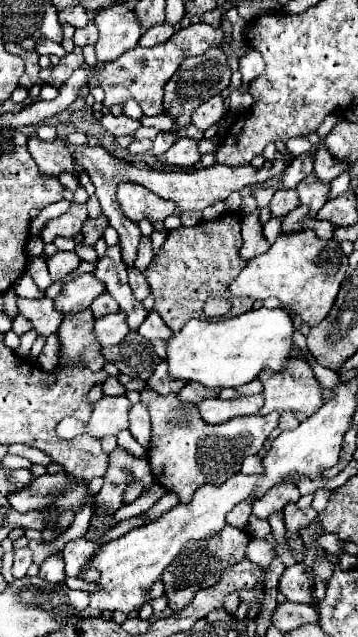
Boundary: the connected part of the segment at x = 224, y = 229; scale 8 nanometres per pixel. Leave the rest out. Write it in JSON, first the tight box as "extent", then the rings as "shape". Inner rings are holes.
{"extent":[145,213,253,331],"shape":[[[227,213],[213,221],[203,221],[193,227],[179,227],[169,231],[161,251],[147,267],[145,277],[155,295],[153,311],[161,315],[165,325],[171,331],[179,331],[189,319],[203,319],[203,321],[221,321],[235,315],[241,315],[253,307],[251,299],[235,299],[229,295],[227,287],[237,277],[237,273],[245,267],[245,261],[237,257],[241,249],[241,229],[235,215]],[[211,297],[221,297],[233,303],[231,313],[223,317],[207,317],[203,313],[203,305]]]}

